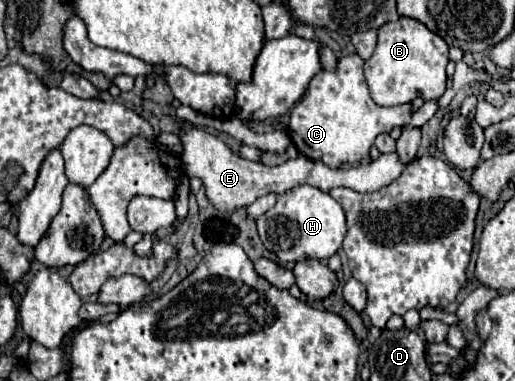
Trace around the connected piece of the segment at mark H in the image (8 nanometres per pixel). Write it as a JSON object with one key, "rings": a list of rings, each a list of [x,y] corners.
{"rings":[[[303,184],[277,196],[277,204],[257,218],[257,230],[265,248],[285,264],[303,258],[325,260],[333,256],[341,248],[347,224],[343,208],[327,192]]]}

